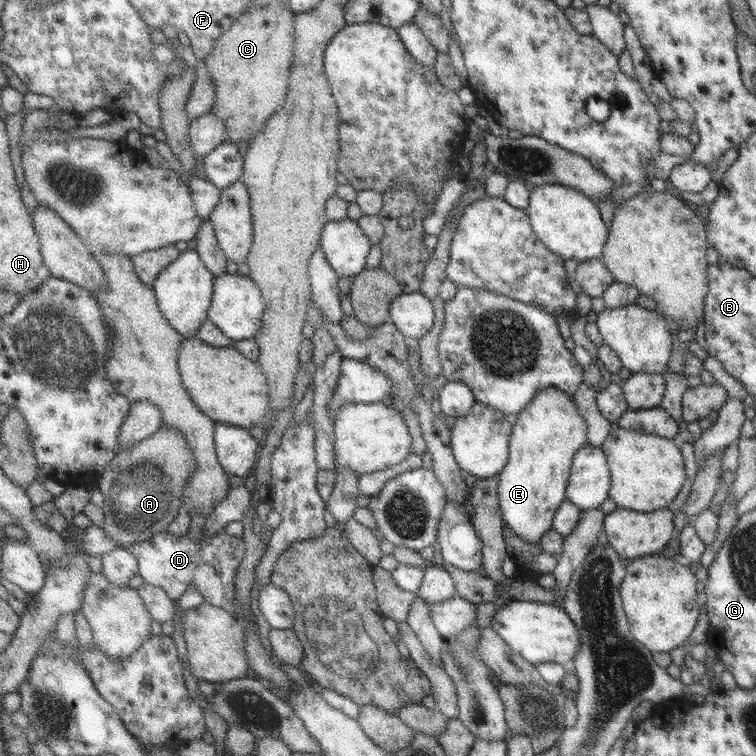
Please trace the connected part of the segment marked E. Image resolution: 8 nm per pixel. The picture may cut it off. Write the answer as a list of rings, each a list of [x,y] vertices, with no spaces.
[[[543,388],[517,414],[517,421],[509,439],[509,459],[506,467],[497,475],[497,499],[502,522],[509,526],[521,540],[538,544],[543,532],[551,528],[555,510],[566,500],[566,487],[575,452],[586,443],[586,429],[573,396],[567,396],[559,388]]]

